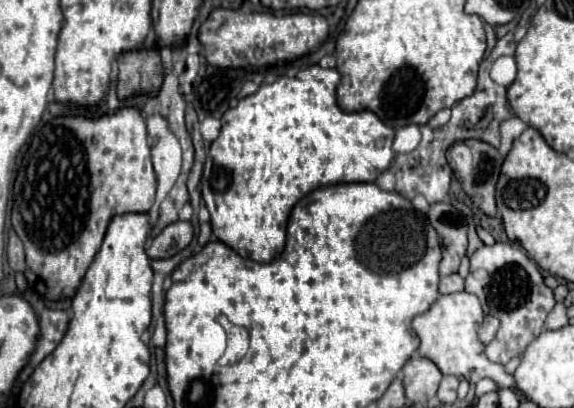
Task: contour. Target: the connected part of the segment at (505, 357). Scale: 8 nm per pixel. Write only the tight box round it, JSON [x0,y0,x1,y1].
[465,243,555,365]

